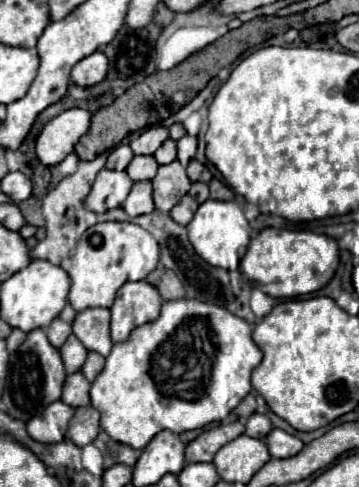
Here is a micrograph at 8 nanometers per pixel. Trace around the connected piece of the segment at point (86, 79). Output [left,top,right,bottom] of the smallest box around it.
[70,51,108,87]

